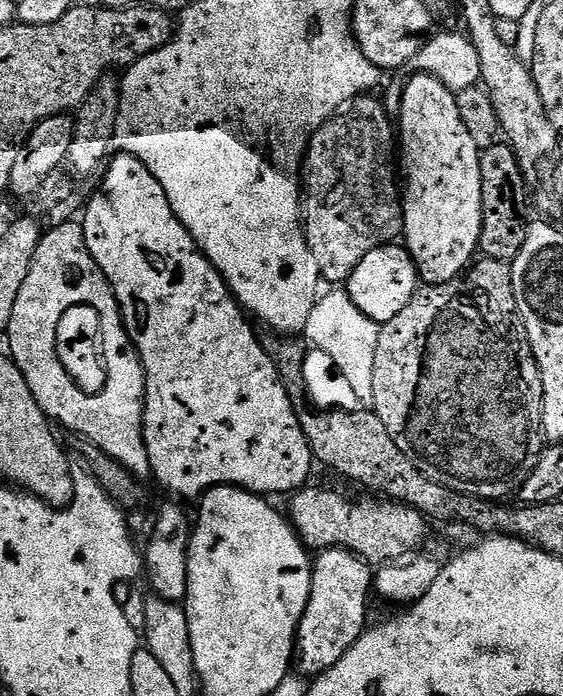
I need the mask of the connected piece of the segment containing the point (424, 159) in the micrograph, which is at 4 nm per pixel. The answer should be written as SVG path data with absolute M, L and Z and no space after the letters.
M421 75L416 79L420 80L414 81L402 92L398 113L398 144L402 149L402 172L403 175L404 172L408 175L408 181L403 181L402 184L402 240L416 264L419 279L425 285L435 286L457 279L477 255L482 230L482 149L476 145L474 138L470 138L466 122L462 122L462 114L456 101L457 93L448 91L430 76Z

